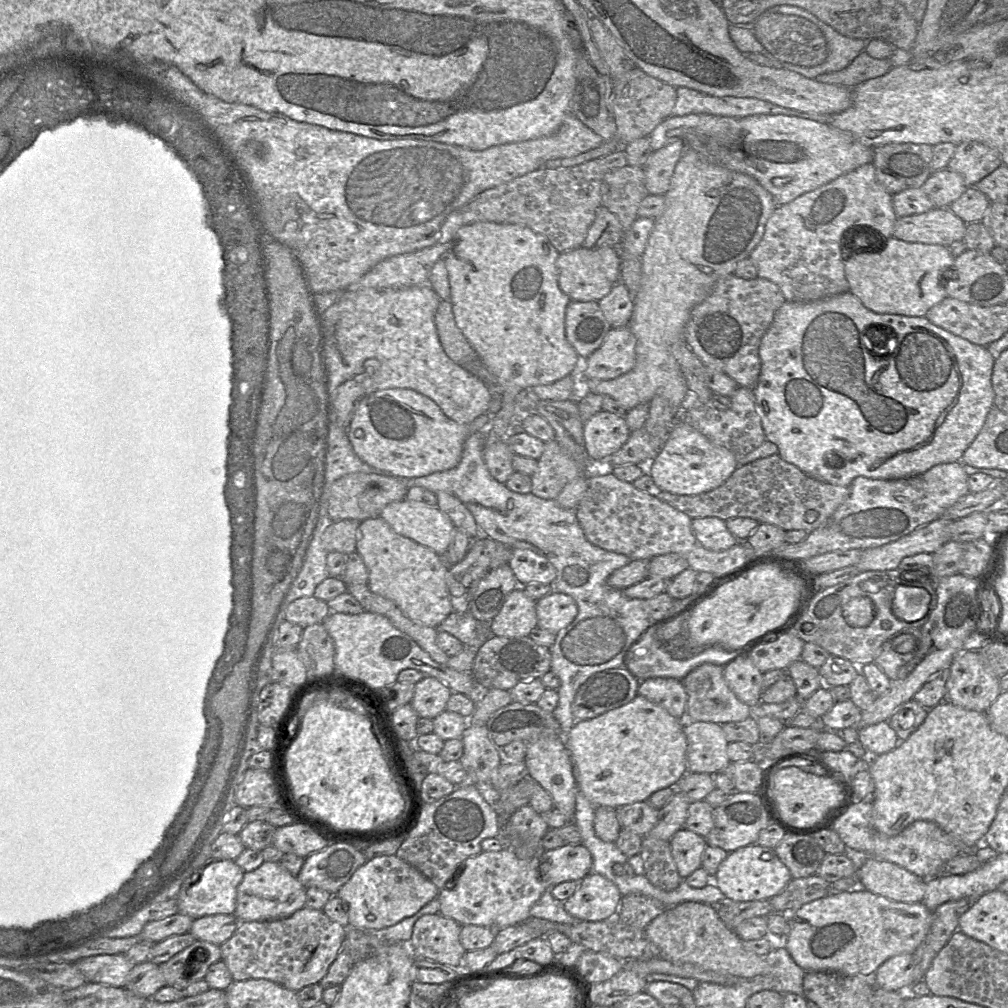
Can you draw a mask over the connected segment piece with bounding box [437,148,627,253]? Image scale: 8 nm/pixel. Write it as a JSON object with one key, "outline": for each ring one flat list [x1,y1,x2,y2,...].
{"outline":[[623,148,601,158,576,166,564,168,540,168,499,186,487,189,461,208,451,212,444,220,437,243,450,242,455,233,463,226,476,222,494,222,499,224,519,224,545,236,559,252,566,252,582,246,588,229,592,224,596,210,601,205,601,186,604,176,611,170,627,166]]}

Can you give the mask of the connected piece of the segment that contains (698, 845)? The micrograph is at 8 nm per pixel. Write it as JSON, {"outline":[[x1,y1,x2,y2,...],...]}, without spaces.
{"outline":[[685,827,672,836,670,839,671,853,682,879,701,867,706,846,704,837]]}

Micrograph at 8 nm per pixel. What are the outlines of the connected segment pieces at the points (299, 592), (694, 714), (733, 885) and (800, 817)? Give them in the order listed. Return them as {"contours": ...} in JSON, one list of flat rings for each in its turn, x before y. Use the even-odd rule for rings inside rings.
{"contours":[[[319,505,319,519,308,546,301,570,293,581,284,600,288,603,302,597,314,596,316,587,330,575,327,569,327,553,322,535,331,520]],[[704,663,682,680,686,694,686,719,717,724,739,722,753,715,753,708,740,701,724,678,724,666]],[[753,843,728,853,720,863,712,882,718,886,726,900,748,902,768,900,778,895,791,880,789,869,779,859,774,849]],[[781,766,770,776,766,789,776,814,794,826,806,827,819,822,827,810,838,805,843,797,841,787,831,779,806,772,795,766]]]}

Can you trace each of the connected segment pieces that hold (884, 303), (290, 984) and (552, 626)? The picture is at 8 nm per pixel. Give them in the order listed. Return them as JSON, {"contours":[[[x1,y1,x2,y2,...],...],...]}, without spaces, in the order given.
{"contours":[[[891,237,888,238,886,241,884,239,879,238,883,242,877,243,873,242,871,246,869,246,868,250,851,250,847,252,847,258,844,260,845,264,845,276,849,283,849,292,854,294,861,303,868,308,869,310,879,313,879,314,897,314,897,315,903,315,903,316,909,316,909,317,924,317,926,316,927,312,943,301,947,297,947,293,945,290,945,287,943,285,942,280,942,273,948,269,951,268,954,264,955,257,950,253,948,248,943,245,929,245,929,244,923,244,923,243,908,243,903,240,899,240,897,238]],[[303,907,282,919,240,922,234,934,220,946,221,960,226,964,233,981,266,979,297,992,321,981,341,950,345,937,346,928,332,921,322,910]],[[551,591,536,602,537,627,557,633,577,616,576,601,568,594]]]}

